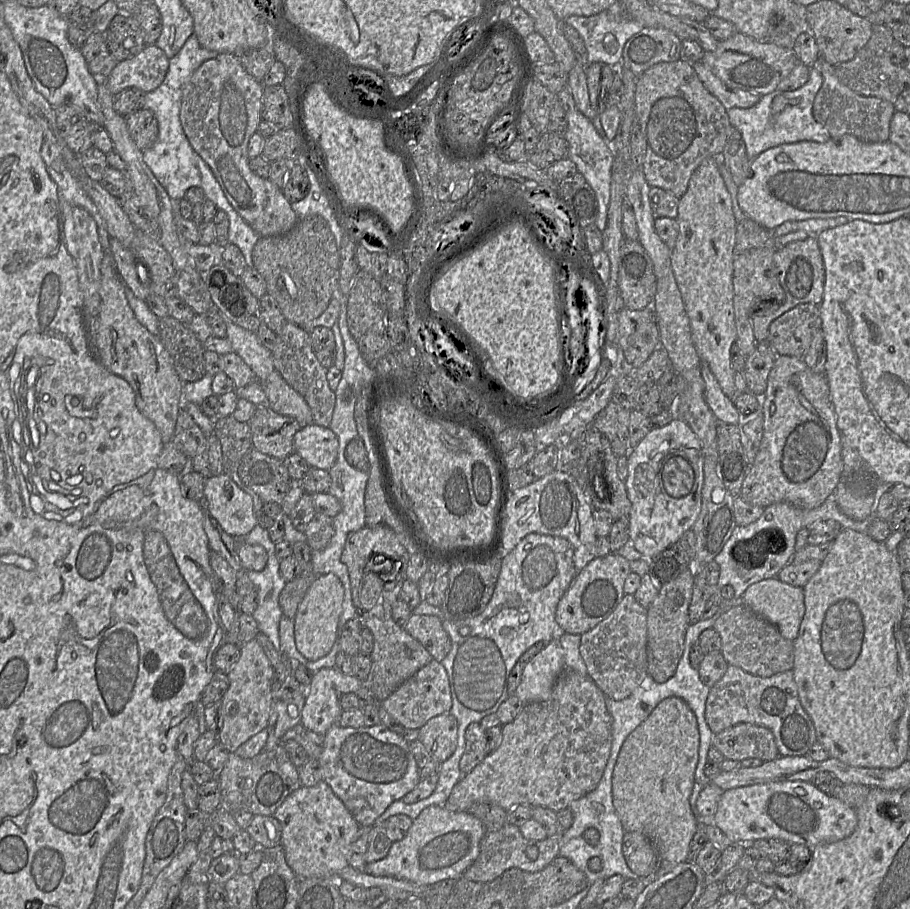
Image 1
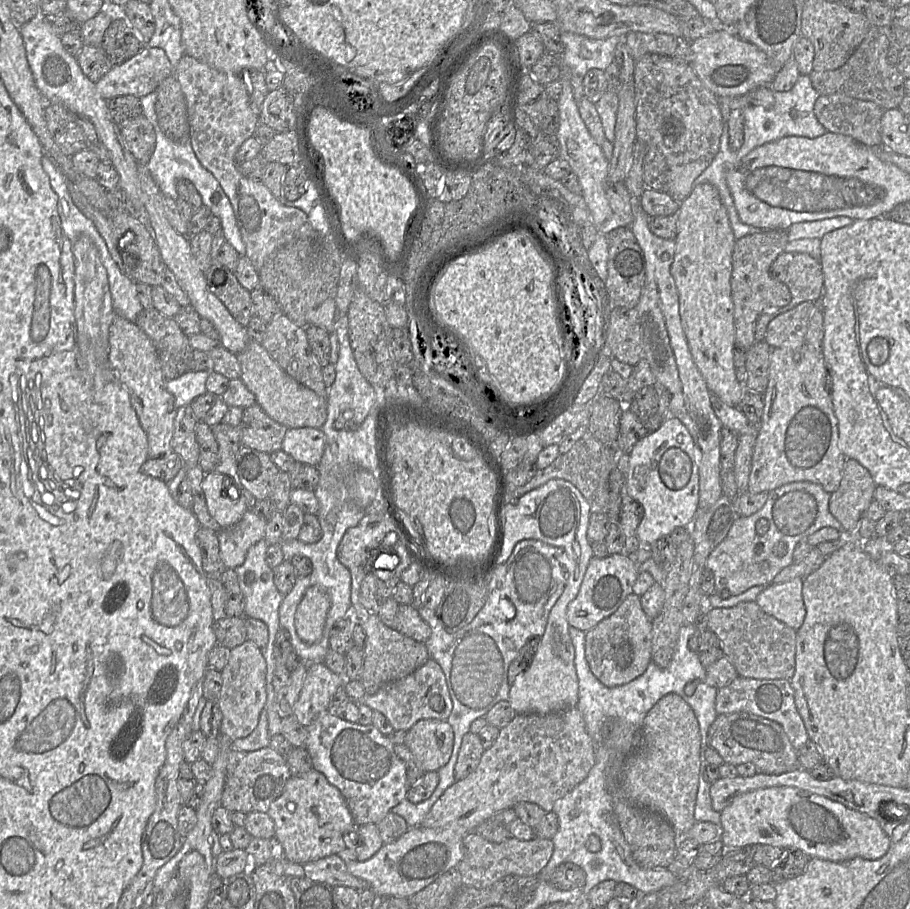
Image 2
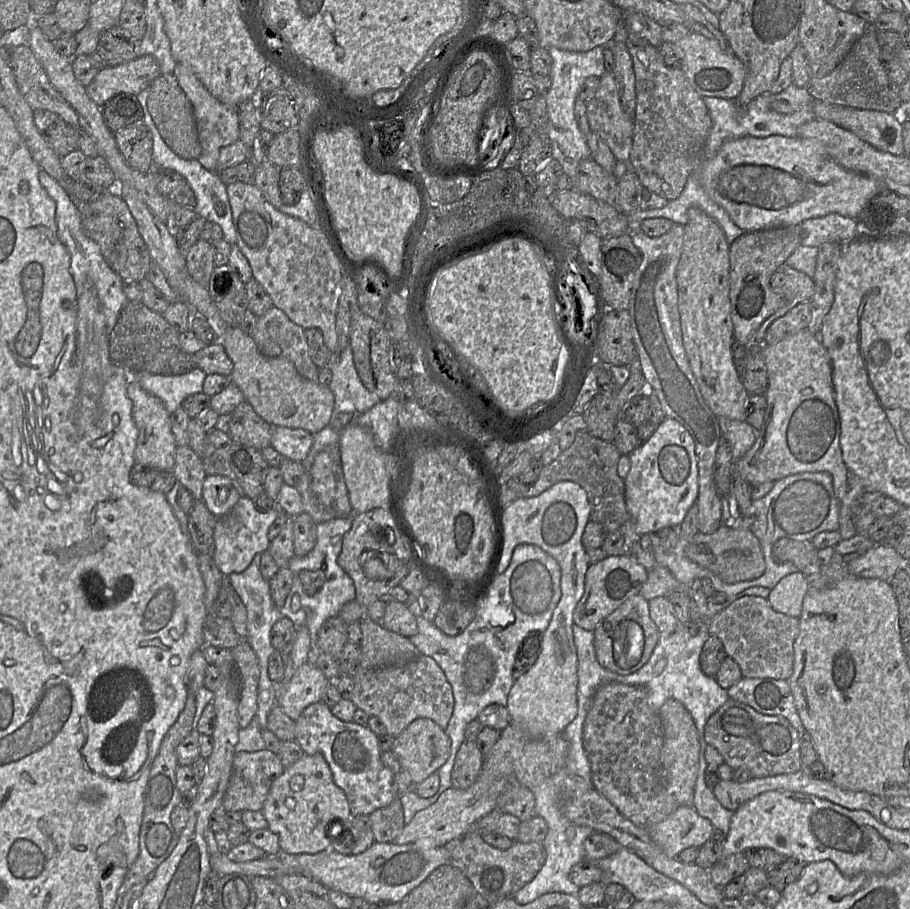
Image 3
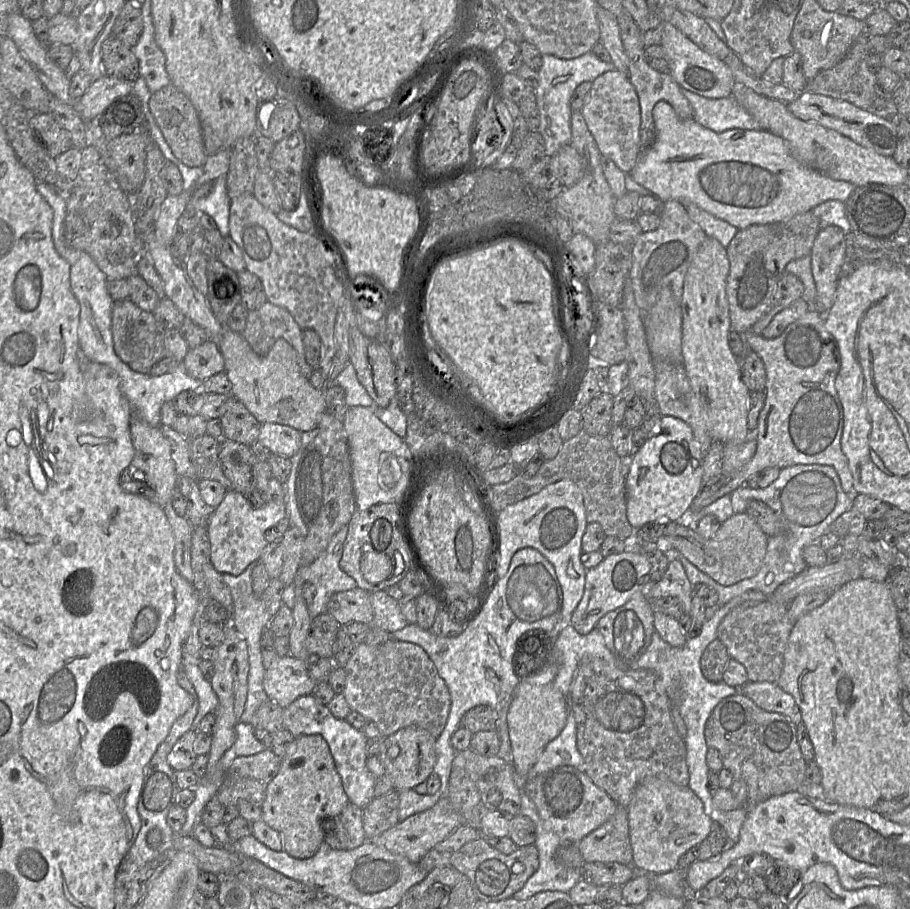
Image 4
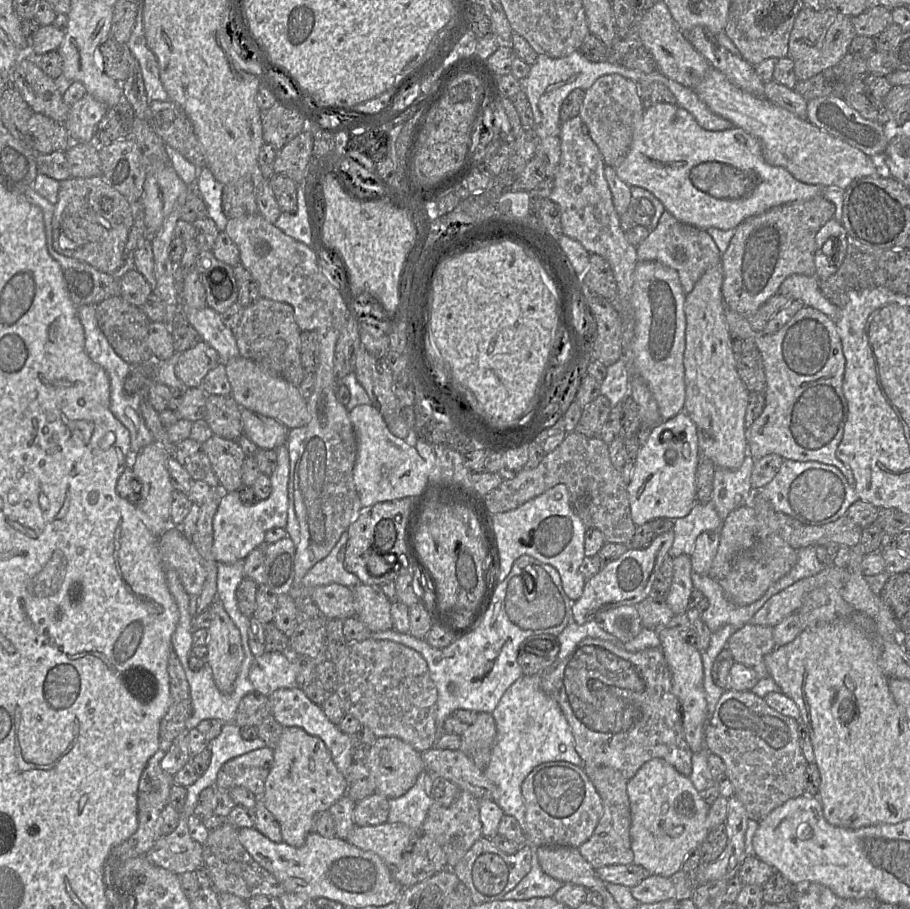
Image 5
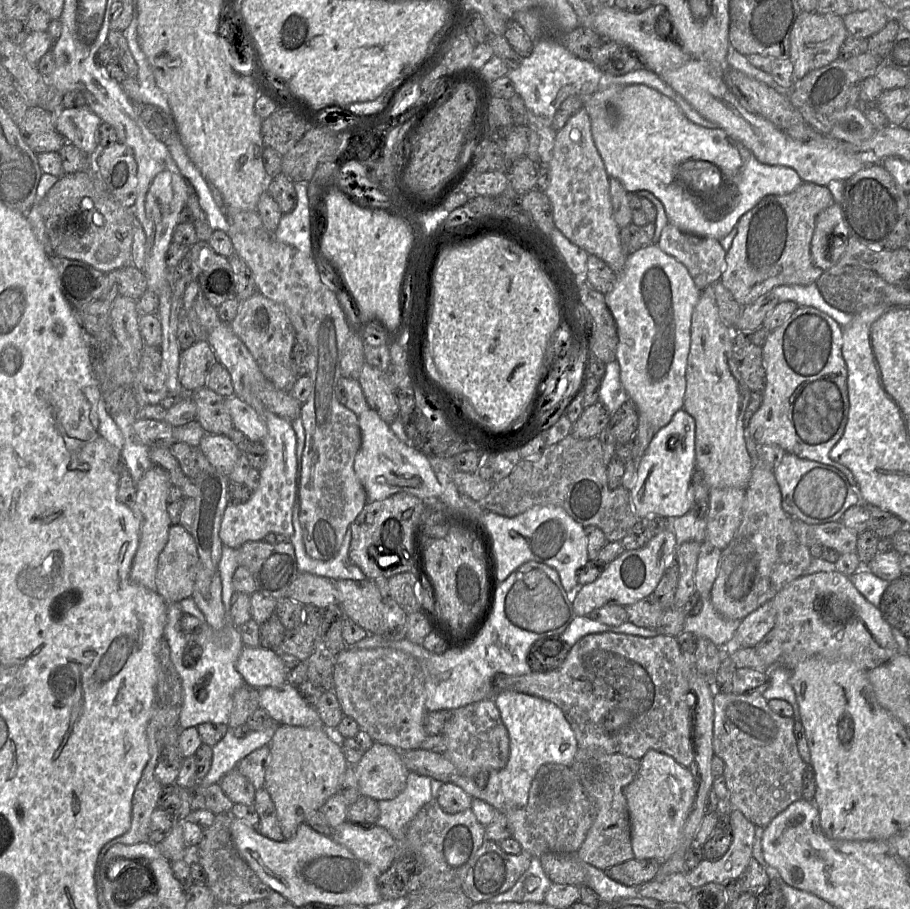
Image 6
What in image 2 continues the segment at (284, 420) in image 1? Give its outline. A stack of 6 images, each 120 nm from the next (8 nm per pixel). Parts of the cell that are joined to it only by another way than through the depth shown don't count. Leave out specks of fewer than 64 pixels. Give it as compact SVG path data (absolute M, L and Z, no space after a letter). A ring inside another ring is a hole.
M258 404L243 409L238 425L241 443L255 450L271 454L282 450L288 428L272 419Z

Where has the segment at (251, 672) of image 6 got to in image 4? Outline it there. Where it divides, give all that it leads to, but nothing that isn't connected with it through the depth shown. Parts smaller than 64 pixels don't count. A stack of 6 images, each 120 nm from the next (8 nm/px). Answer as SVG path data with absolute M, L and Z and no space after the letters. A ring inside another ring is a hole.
M291 655L280 657L265 670L263 688L268 700L281 708L300 696L311 694L316 682L309 676L304 659Z

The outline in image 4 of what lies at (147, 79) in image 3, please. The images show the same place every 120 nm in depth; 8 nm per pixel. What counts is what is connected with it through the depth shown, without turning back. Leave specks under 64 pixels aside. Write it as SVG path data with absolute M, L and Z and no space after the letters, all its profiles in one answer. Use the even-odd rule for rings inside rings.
M103 73L94 78L77 100L76 109L87 123L95 123L115 99L132 94L133 83L134 81Z

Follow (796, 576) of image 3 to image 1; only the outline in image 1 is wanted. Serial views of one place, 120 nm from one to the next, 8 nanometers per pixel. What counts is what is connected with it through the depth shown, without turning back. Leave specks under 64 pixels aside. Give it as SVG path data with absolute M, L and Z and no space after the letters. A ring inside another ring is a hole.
M773 577L749 586L741 602L775 625L785 639L794 641L797 638L805 614L803 588Z

